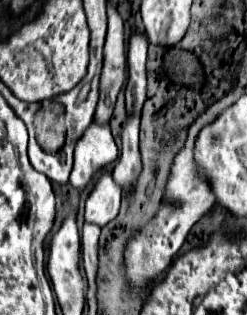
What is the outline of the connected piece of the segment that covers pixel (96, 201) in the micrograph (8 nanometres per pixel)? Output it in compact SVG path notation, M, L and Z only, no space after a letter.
M102 170L86 200L86 222L106 226L110 220L114 220L120 208L120 196L122 190L112 178L112 172Z

